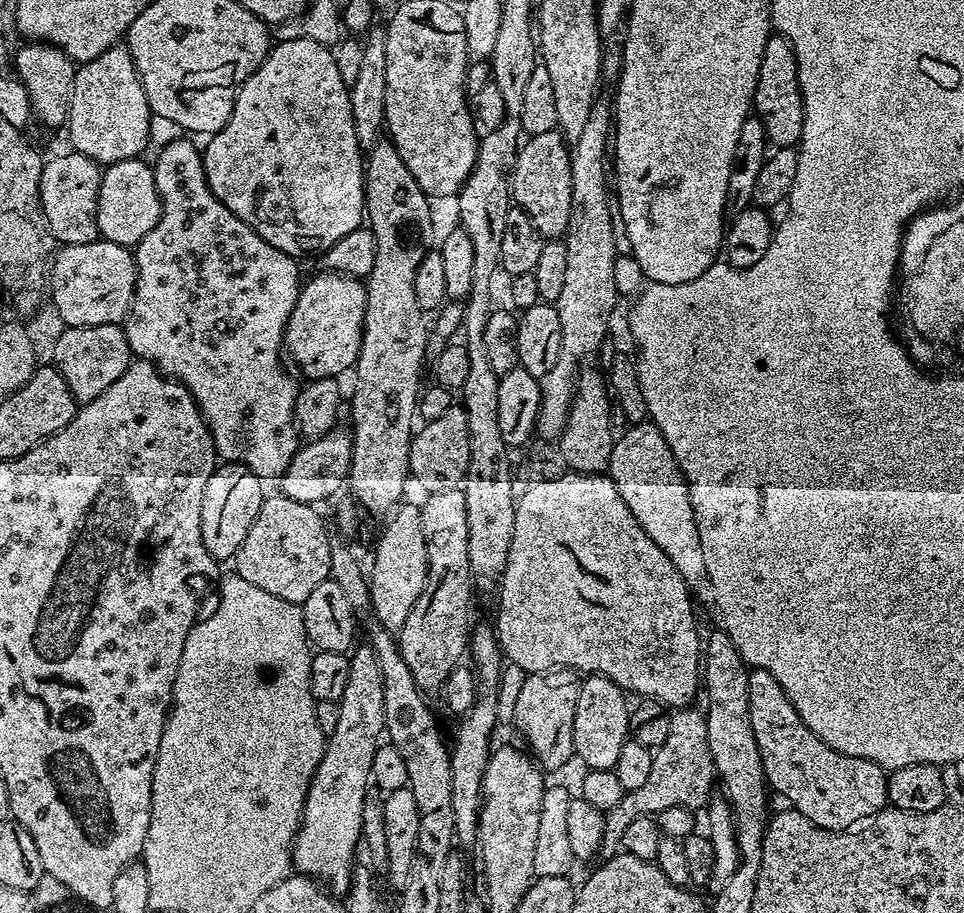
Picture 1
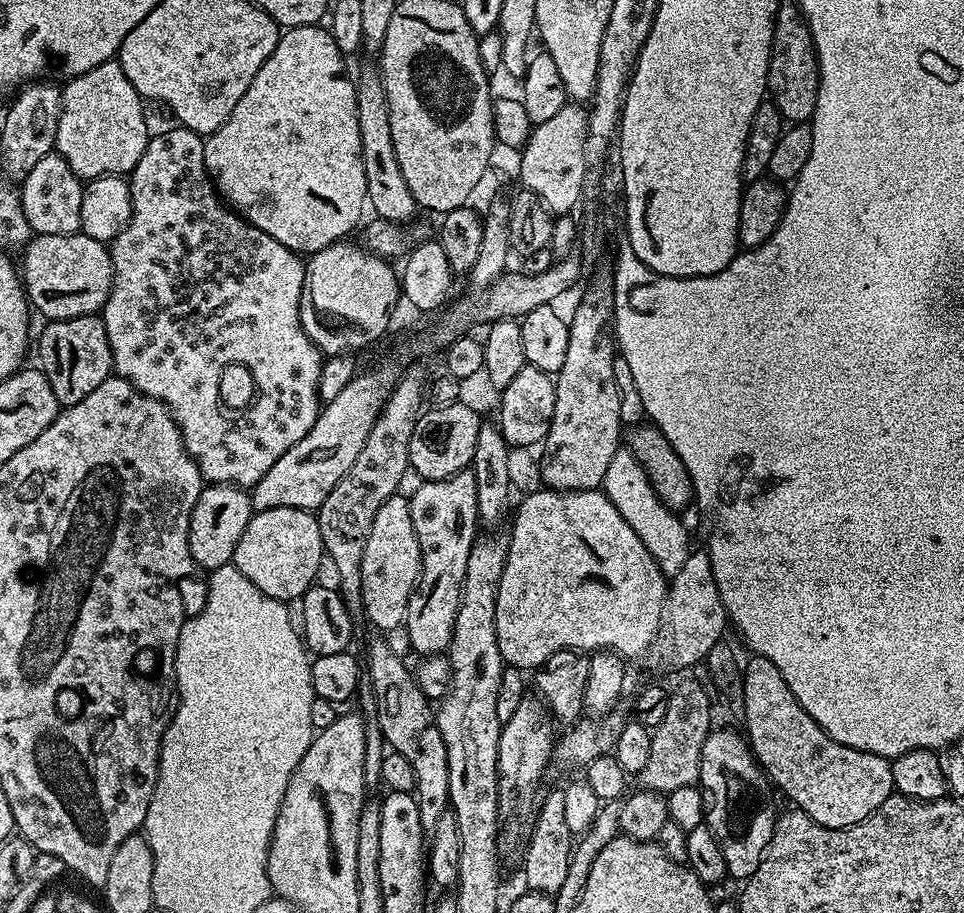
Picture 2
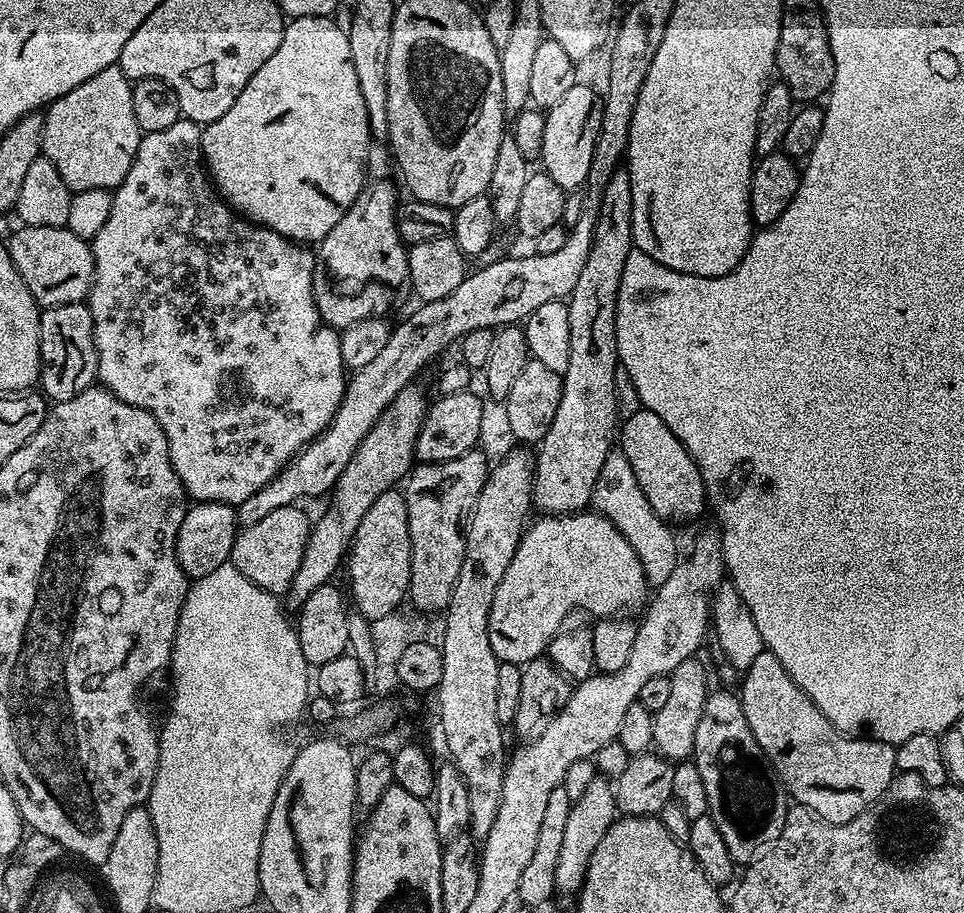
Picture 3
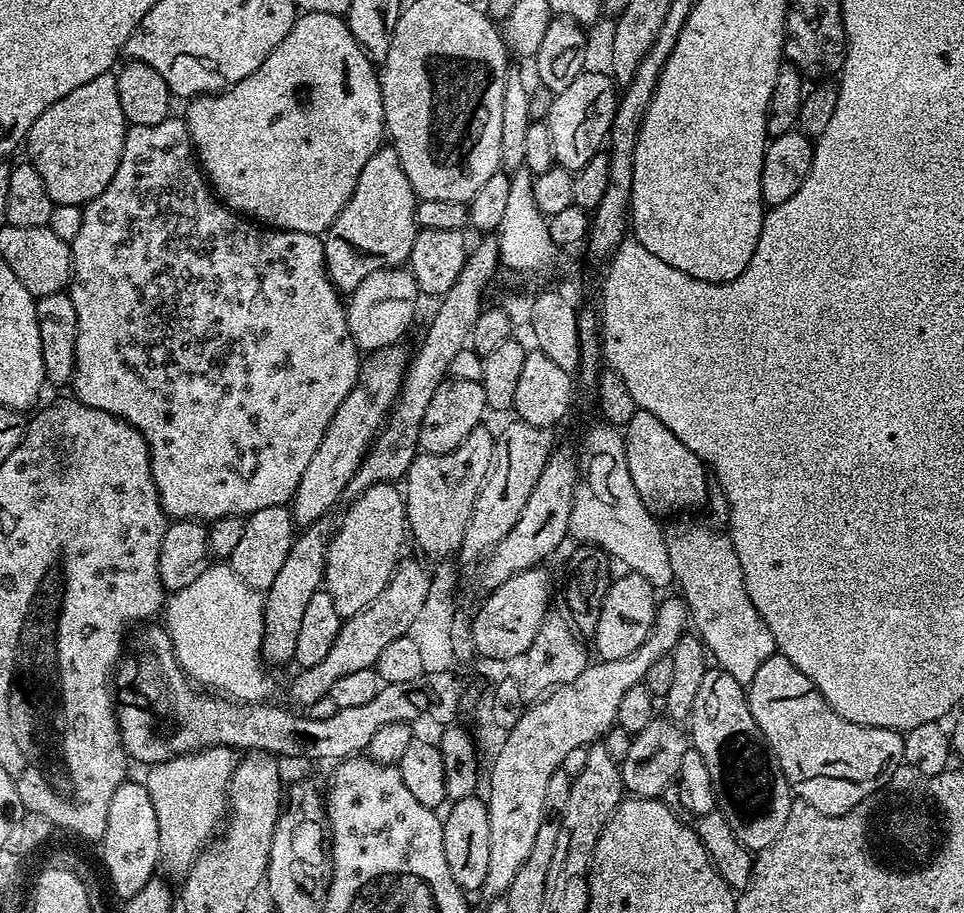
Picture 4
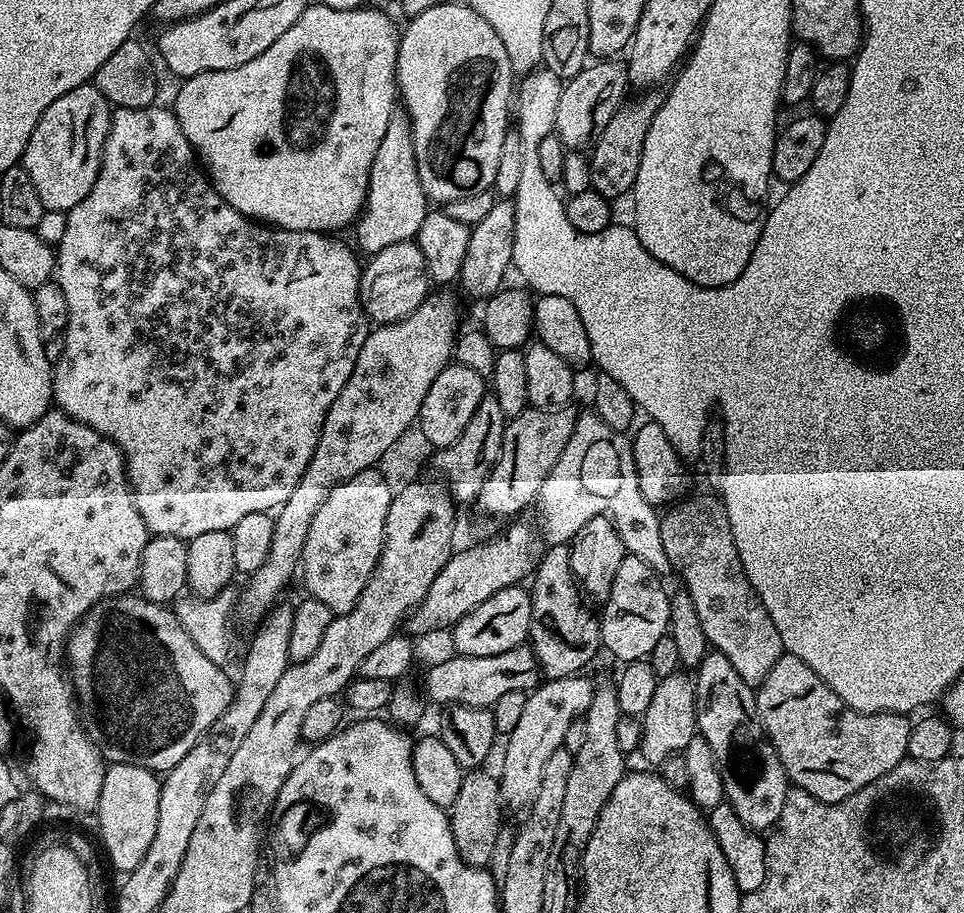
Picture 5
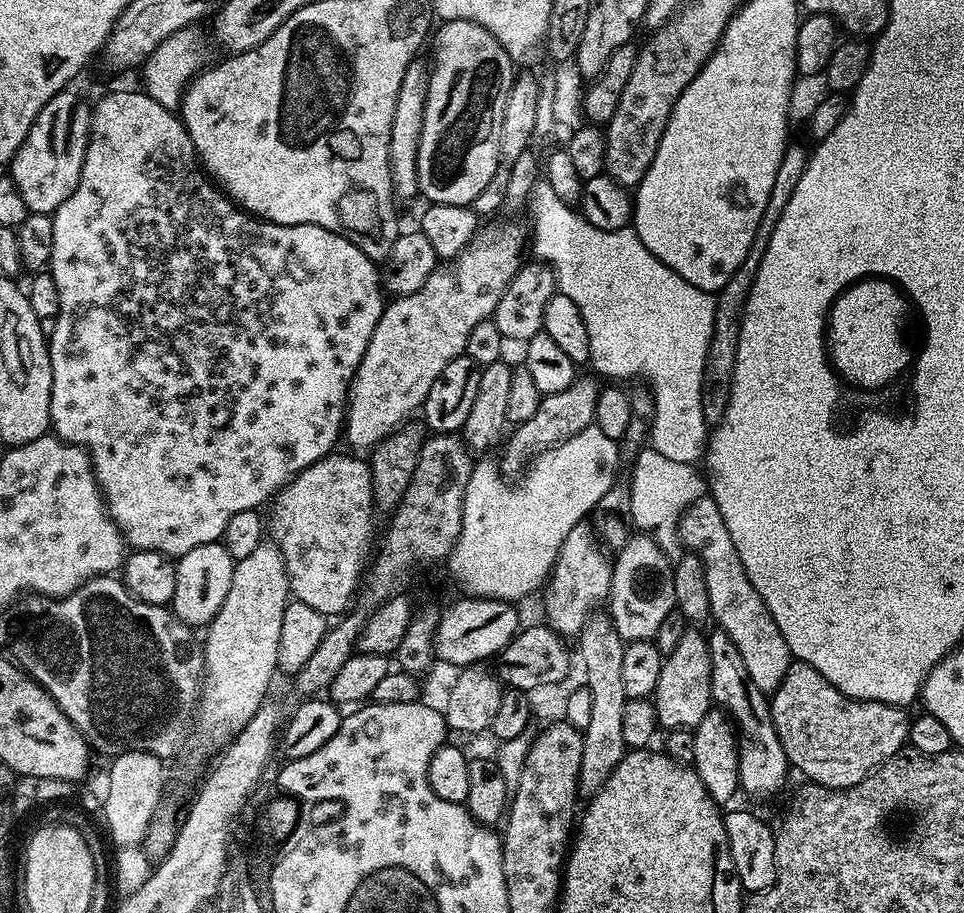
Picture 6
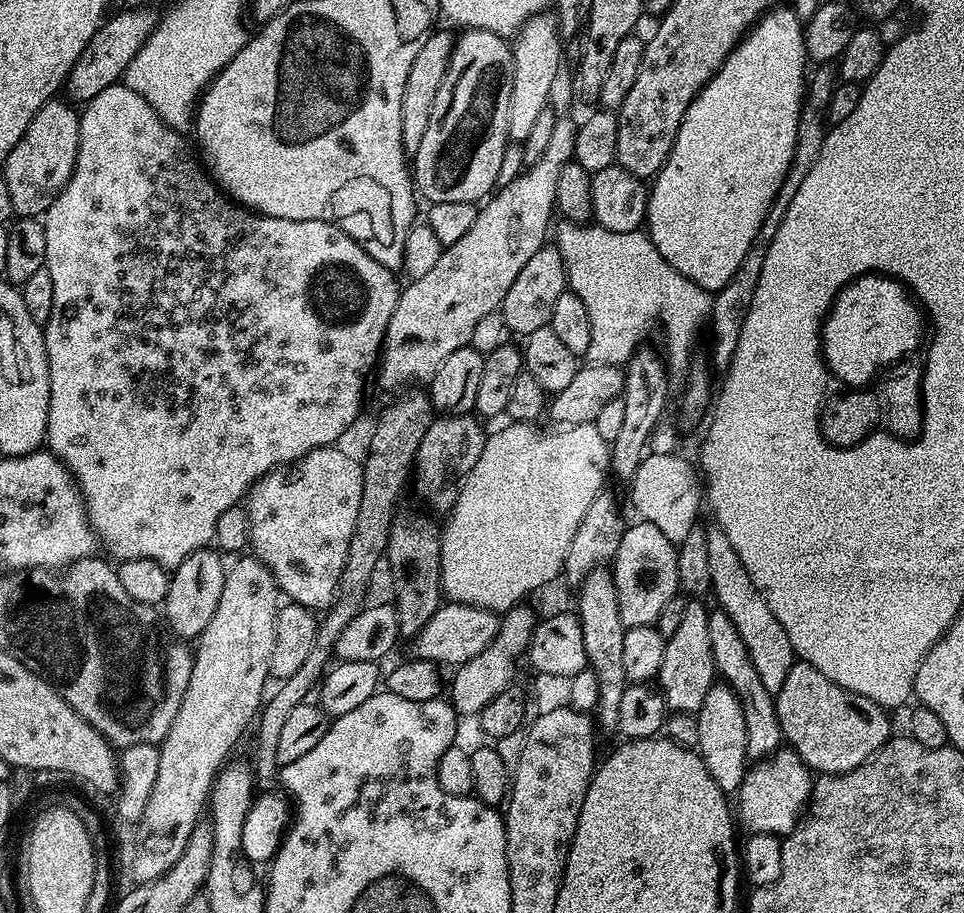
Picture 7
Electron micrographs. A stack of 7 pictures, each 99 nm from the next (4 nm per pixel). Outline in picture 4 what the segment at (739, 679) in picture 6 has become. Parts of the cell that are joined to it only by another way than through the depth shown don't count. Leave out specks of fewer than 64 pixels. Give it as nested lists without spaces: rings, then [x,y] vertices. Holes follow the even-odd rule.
[[[715,666],[709,667],[695,695],[690,715],[690,744],[695,752],[702,754],[706,766],[710,769],[710,778],[714,782],[718,810],[730,823],[735,837],[751,852],[764,849],[774,842],[782,832],[789,818],[790,806],[794,799],[778,762],[772,757],[762,730],[758,730],[758,722],[754,722],[754,714],[750,714],[748,693],[745,685],[740,684],[726,670]]]

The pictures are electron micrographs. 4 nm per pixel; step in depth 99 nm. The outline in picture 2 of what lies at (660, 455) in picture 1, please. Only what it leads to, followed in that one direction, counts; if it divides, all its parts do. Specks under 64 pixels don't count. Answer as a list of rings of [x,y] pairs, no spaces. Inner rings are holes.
[[[622,446],[616,451],[614,458],[610,458],[602,491],[608,495],[610,502],[614,502],[618,514],[626,518],[630,530],[634,530],[634,534],[642,538],[642,546],[650,550],[654,562],[658,562],[665,577],[671,578],[674,574],[678,574],[678,570],[689,567],[688,532],[684,529],[683,522],[679,520],[681,517],[659,500],[650,478],[627,447]]]

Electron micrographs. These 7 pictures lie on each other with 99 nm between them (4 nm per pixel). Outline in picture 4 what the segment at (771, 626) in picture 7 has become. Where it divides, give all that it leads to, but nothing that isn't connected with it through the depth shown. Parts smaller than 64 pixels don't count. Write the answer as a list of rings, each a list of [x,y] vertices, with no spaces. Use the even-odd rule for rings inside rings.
[[[676,520],[664,528],[666,554],[670,554],[670,570],[672,579],[678,585],[679,595],[688,605],[691,627],[699,636],[707,655],[714,661],[715,667],[726,670],[740,684],[747,686],[754,682],[754,673],[758,671],[766,658],[777,655],[774,634],[770,634],[770,626],[758,614],[758,606],[750,602],[750,594],[746,594],[746,578],[742,578],[742,562],[738,562],[738,554],[732,545],[732,537],[727,531],[719,532],[700,520]]]

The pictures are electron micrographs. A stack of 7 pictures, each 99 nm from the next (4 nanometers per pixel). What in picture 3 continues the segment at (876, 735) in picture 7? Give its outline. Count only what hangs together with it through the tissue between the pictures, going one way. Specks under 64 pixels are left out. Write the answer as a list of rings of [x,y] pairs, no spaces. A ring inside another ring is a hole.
[[[760,652],[758,658],[754,658],[754,662],[750,662],[750,666],[743,669],[742,676],[744,681],[738,687],[738,695],[742,710],[746,714],[746,722],[750,722],[750,730],[758,746],[762,746],[762,750],[768,755],[768,761],[780,776],[787,795],[799,807],[808,808],[827,824],[845,824],[861,816],[887,790],[898,772],[893,745],[839,732],[828,721],[826,714],[822,714],[822,710],[818,710],[818,706],[810,702],[807,694],[796,685],[794,678],[786,674],[782,662],[778,662],[772,652]]]

